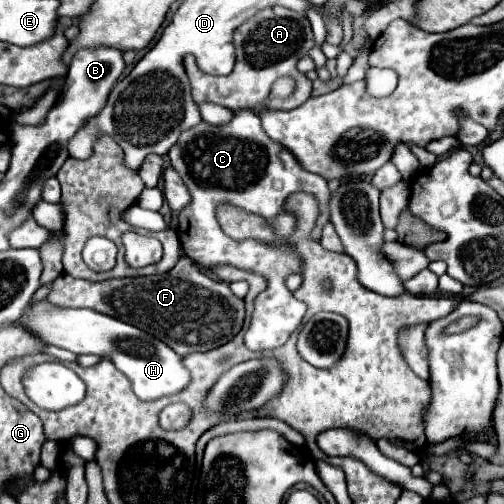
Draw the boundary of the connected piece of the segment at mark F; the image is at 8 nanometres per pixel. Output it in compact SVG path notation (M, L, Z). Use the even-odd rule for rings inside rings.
M181 256L173 270L155 276L89 282L73 280L69 274L63 274L53 282L47 300L69 308L91 308L129 322L165 342L179 356L207 352L227 344L241 330L245 318L243 300L231 292L229 284L209 278L203 268L187 256Z

